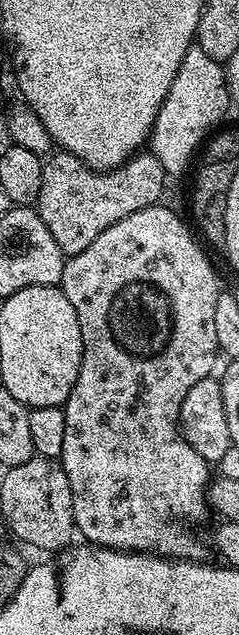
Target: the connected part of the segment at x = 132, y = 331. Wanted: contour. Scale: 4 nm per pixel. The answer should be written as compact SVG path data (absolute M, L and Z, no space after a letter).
M152 206L145 210L137 210L137 214L129 214L129 218L121 218L105 234L98 236L81 254L70 257L63 266L61 287L65 298L73 302L73 310L77 310L77 322L83 335L83 361L79 367L79 377L69 394L66 404L62 405L65 414L65 446L61 463L69 478L69 490L73 490L73 518L76 533L84 536L88 545L97 548L112 548L118 552L149 552L152 556L174 558L176 560L202 561L203 544L187 529L190 520L203 520L209 513L209 485L213 473L209 469L209 461L201 458L193 446L183 437L177 427L179 411L185 394L197 382L208 379L215 368L215 356L220 355L217 342L217 329L213 326L213 310L217 310L217 298L221 291L219 280L215 277L215 268L211 260L199 249L200 241L191 237L192 229L183 225L183 220L175 212L164 206Z

